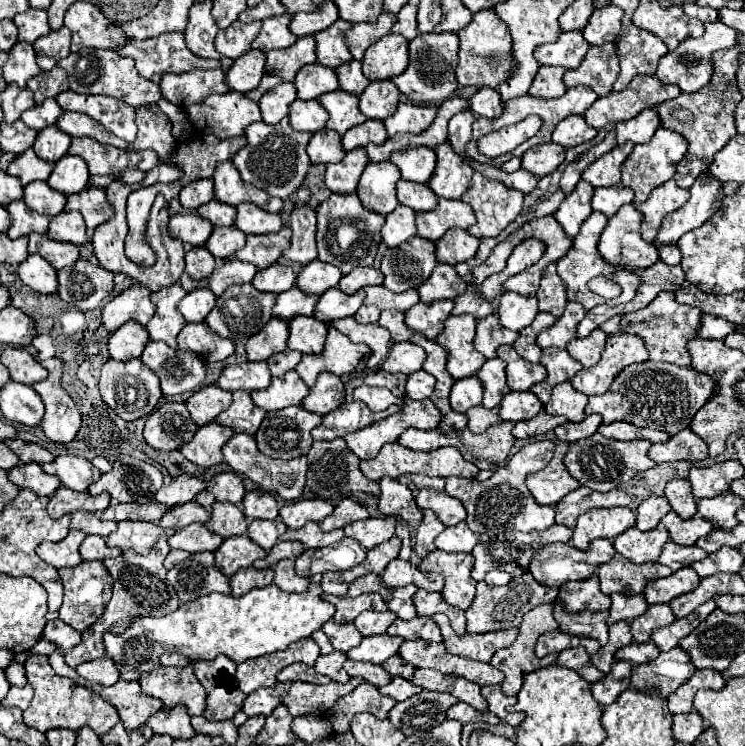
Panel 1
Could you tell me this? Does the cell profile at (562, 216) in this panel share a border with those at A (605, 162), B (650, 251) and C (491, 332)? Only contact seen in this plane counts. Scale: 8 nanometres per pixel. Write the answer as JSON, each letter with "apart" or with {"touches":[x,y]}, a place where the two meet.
{"A":{"touches":[588,182]},"B":"apart","C":"apart"}

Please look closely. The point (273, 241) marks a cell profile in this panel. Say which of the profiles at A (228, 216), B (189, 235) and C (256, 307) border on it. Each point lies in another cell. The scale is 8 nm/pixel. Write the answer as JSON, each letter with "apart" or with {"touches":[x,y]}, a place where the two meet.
{"A":"apart","B":"apart","C":"apart"}

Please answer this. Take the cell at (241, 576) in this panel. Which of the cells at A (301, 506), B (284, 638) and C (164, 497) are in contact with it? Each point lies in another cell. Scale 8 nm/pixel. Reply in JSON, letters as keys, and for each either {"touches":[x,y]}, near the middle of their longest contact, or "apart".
{"A":"apart","B":{"touches":[251,590]},"C":"apart"}

